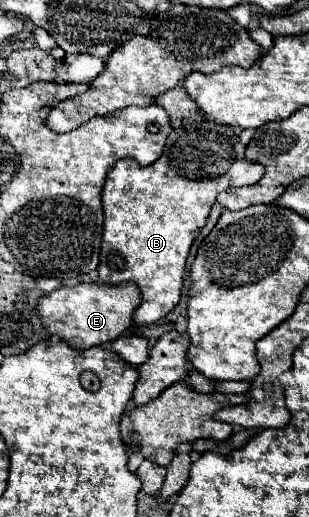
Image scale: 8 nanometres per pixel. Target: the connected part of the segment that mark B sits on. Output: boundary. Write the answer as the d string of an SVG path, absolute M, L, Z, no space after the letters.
M201 121L197 123L197 129L185 129L185 127L175 129L167 137L167 145L161 159L149 167L139 167L135 159L119 159L113 165L113 169L107 173L107 181L103 187L105 227L101 243L99 281L101 283L133 281L139 285L143 299L135 311L135 323L141 325L155 323L163 319L179 303L189 249L197 239L199 231L205 227L211 207L217 199L217 193L229 187L255 185L263 175L265 175L263 165L245 159L245 145L239 141L237 131L233 127L215 121Z

